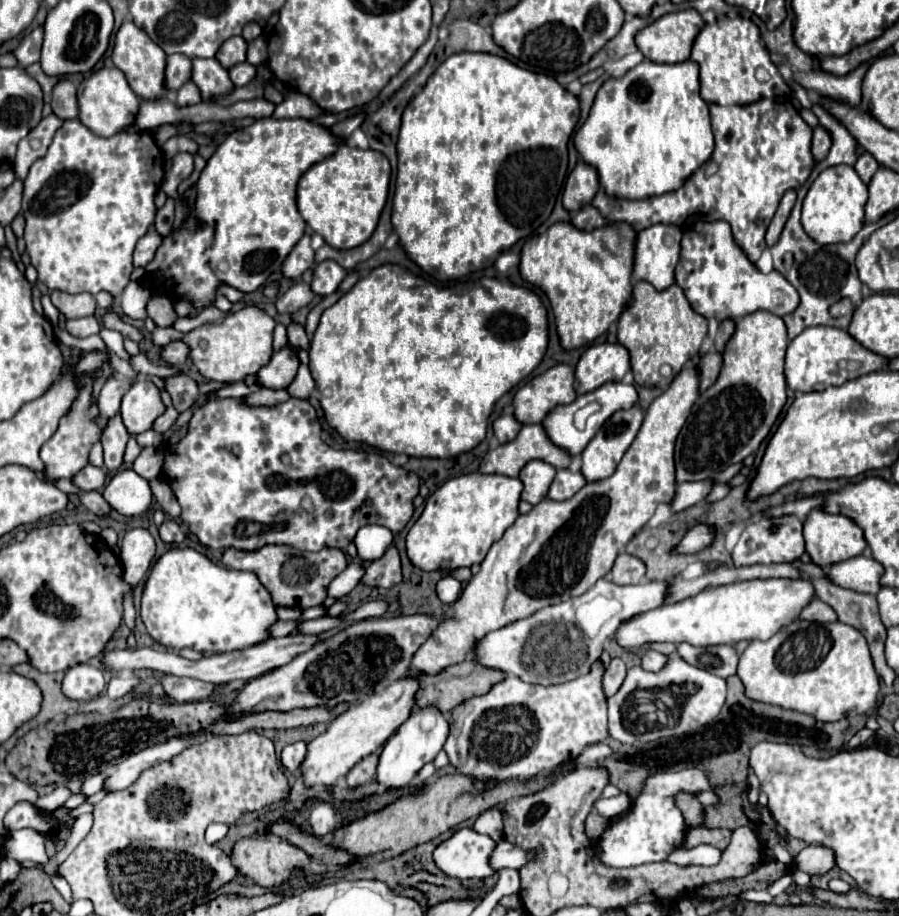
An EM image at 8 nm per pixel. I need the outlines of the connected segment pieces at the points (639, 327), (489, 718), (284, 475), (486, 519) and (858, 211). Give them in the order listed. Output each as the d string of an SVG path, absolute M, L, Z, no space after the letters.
M637 281L633 287L633 299L629 309L619 317L619 333L617 339L623 347L627 347L631 355L631 371L635 375L635 383L641 387L653 387L661 383L659 367L671 365L673 373L679 373L687 363L691 363L699 345L707 337L707 319L695 313L679 285L671 285L665 291L657 291L647 281Z
M601 661L583 677L563 685L529 685L507 675L481 697L471 697L449 711L451 733L443 751L449 763L467 777L487 781L529 781L539 773L573 761L587 745L601 743L607 733L607 699L601 689Z
M245 397L211 399L193 409L187 435L175 445L163 447L163 477L171 485L183 513L181 521L211 549L235 547L257 551L269 543L285 543L303 551L323 547L345 549L355 533L369 523L401 531L413 517L413 499L419 493L419 477L395 467L389 459L361 449L333 449L321 439L321 421L305 399L289 399L273 407L245 405Z
M469 473L459 475L449 481L445 481L425 503L425 509L421 517L413 523L413 527L407 533L407 555L413 565L425 569L425 571L445 571L445 569L457 569L457 567L471 567L475 563L481 563L489 551L489 547L503 537L503 533L513 525L513 521L519 517L517 505L521 499L521 479L517 477L505 477L497 473Z
M851 165L829 167L819 173L819 177L807 191L801 213L803 229L819 245L851 241L865 223L865 203L867 203L867 185L861 181L855 167Z

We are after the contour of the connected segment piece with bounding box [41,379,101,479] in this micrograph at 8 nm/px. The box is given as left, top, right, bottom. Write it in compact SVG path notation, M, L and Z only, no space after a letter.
M83 379L83 385L79 389L79 395L69 411L69 415L65 415L59 421L59 429L55 431L55 435L41 447L41 459L45 461L45 477L47 479L71 479L77 471L81 471L87 463L89 463L89 451L93 447L95 441L99 441L101 437L101 429L99 425L93 421L97 417L97 405L91 403L91 381Z

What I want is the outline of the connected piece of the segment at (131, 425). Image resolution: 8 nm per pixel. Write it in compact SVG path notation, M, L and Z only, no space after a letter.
M139 379L131 385L121 401L123 425L131 435L151 429L153 421L163 413L159 389L149 379Z

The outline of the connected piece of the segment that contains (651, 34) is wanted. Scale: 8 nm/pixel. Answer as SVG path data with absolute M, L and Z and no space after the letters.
M695 9L667 13L641 29L635 43L655 63L679 63L689 59L693 41L703 25L705 21Z

